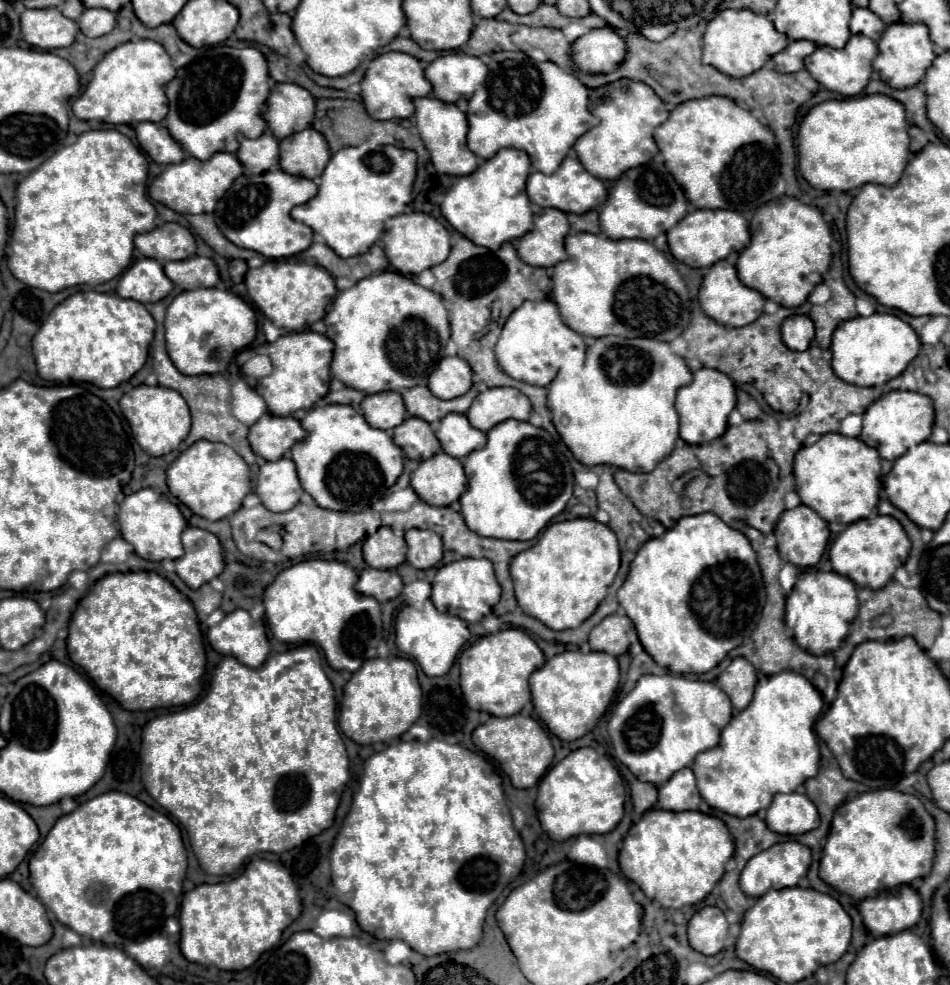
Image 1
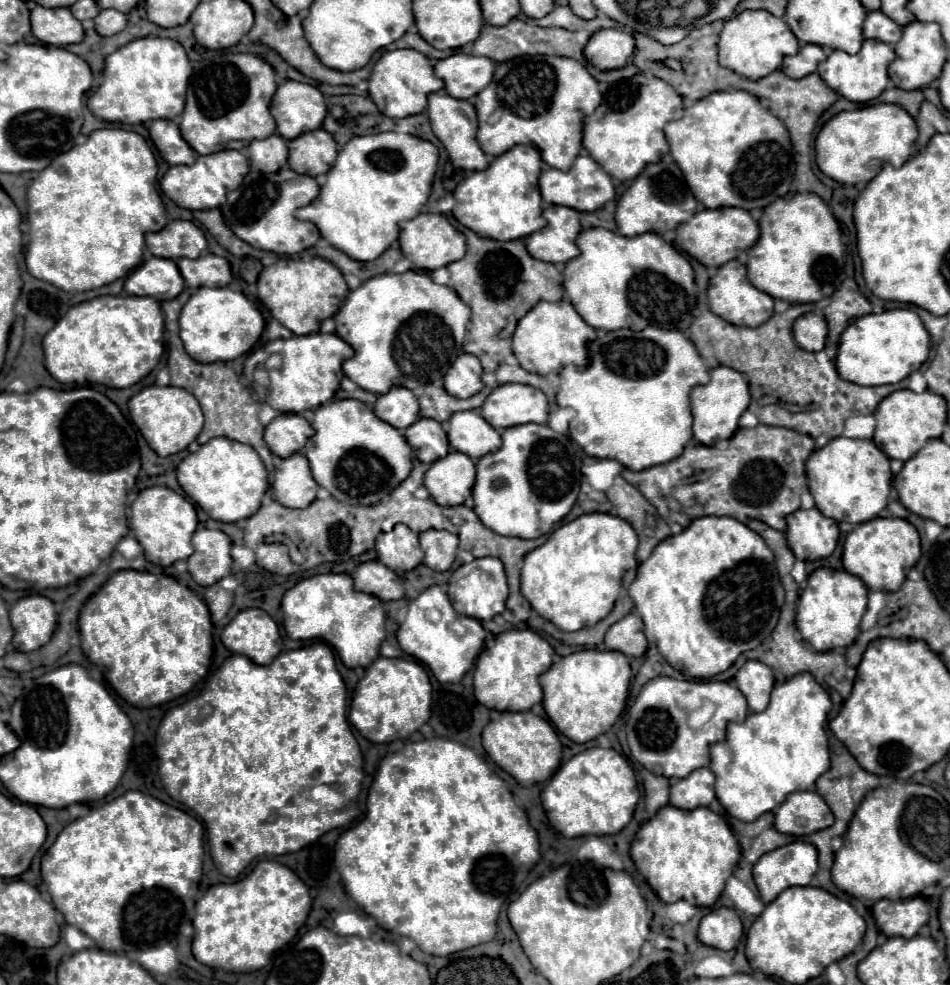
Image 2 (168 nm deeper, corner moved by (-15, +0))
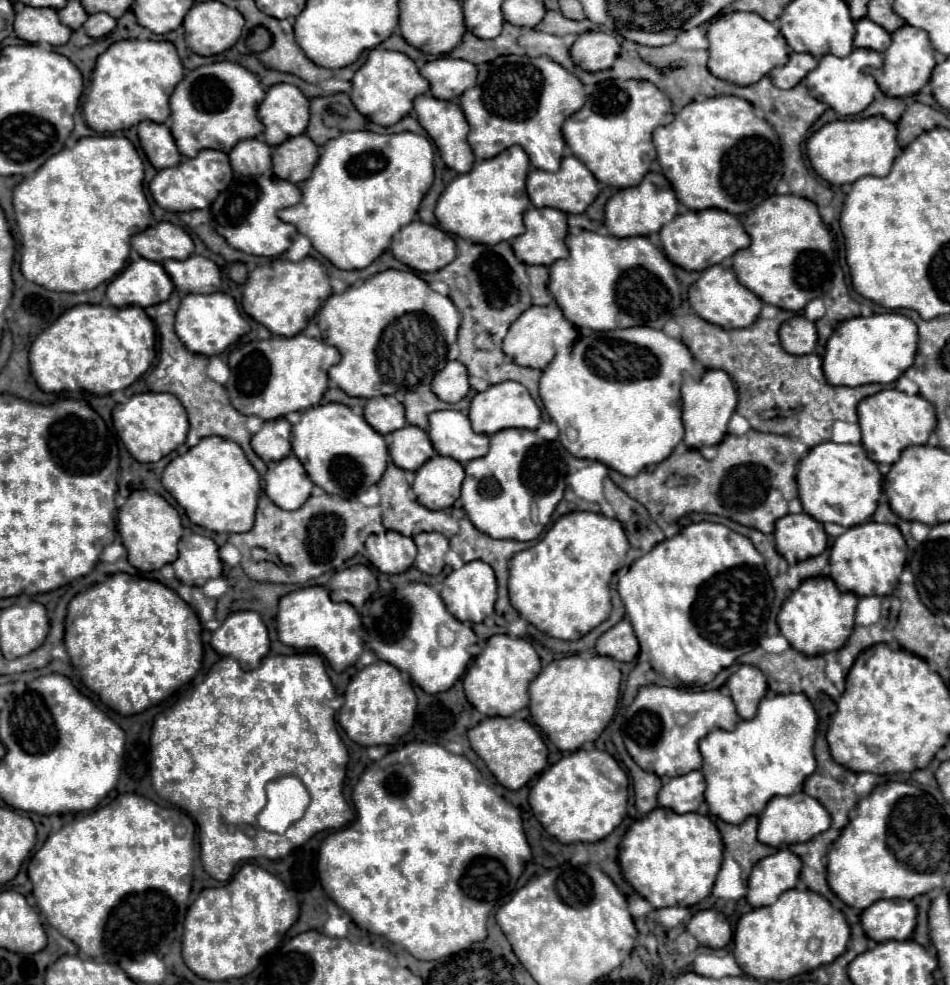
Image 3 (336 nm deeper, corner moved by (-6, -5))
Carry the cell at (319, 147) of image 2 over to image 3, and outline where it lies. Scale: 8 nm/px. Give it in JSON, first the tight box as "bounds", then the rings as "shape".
{"bounds":[272,133,318,183],"shape":[[[304,133],[298,137],[290,137],[282,145],[274,147],[272,169],[276,177],[284,181],[302,183],[306,181],[306,177],[310,177],[314,165],[318,163],[318,157],[318,145]]]}

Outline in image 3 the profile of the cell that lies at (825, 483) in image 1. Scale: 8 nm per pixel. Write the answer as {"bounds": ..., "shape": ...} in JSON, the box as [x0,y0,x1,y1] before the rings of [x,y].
{"bounds":[796,441,882,527],"shape":[[[826,441],[812,447],[798,465],[796,481],[804,511],[820,523],[836,523],[842,527],[854,527],[868,521],[874,515],[882,493],[878,465],[868,457],[862,445],[838,445]]]}

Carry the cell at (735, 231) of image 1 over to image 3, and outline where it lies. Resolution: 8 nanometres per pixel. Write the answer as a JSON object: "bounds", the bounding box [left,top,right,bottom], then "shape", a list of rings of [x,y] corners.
{"bounds":[660,209,750,271],"shape":[[[704,209],[702,213],[688,211],[686,215],[678,215],[660,229],[660,241],[670,261],[686,271],[704,271],[706,267],[722,263],[722,259],[732,257],[738,249],[750,245],[750,237],[744,231],[740,219],[720,209]]]}

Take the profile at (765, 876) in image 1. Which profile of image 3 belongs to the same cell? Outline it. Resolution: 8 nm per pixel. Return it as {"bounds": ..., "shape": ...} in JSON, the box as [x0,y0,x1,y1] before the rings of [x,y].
{"bounds":[746,849,802,907],"shape":[[[780,849],[778,853],[764,857],[750,873],[746,901],[752,907],[772,905],[780,893],[796,887],[800,869],[802,861],[790,849]]]}

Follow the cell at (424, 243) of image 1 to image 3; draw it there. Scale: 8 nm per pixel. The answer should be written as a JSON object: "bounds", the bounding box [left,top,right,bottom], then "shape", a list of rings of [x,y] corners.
{"bounds":[392,221,456,273],"shape":[[[412,221],[392,237],[394,257],[420,273],[432,273],[456,257],[456,243],[442,229],[424,221]]]}

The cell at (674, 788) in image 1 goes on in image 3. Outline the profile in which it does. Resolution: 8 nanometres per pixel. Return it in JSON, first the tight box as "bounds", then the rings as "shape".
{"bounds":[658,771,706,813],"shape":[[[702,771],[672,777],[664,781],[658,793],[658,805],[672,809],[676,813],[696,812],[700,803],[704,801],[704,791],[706,791],[706,779]]]}

